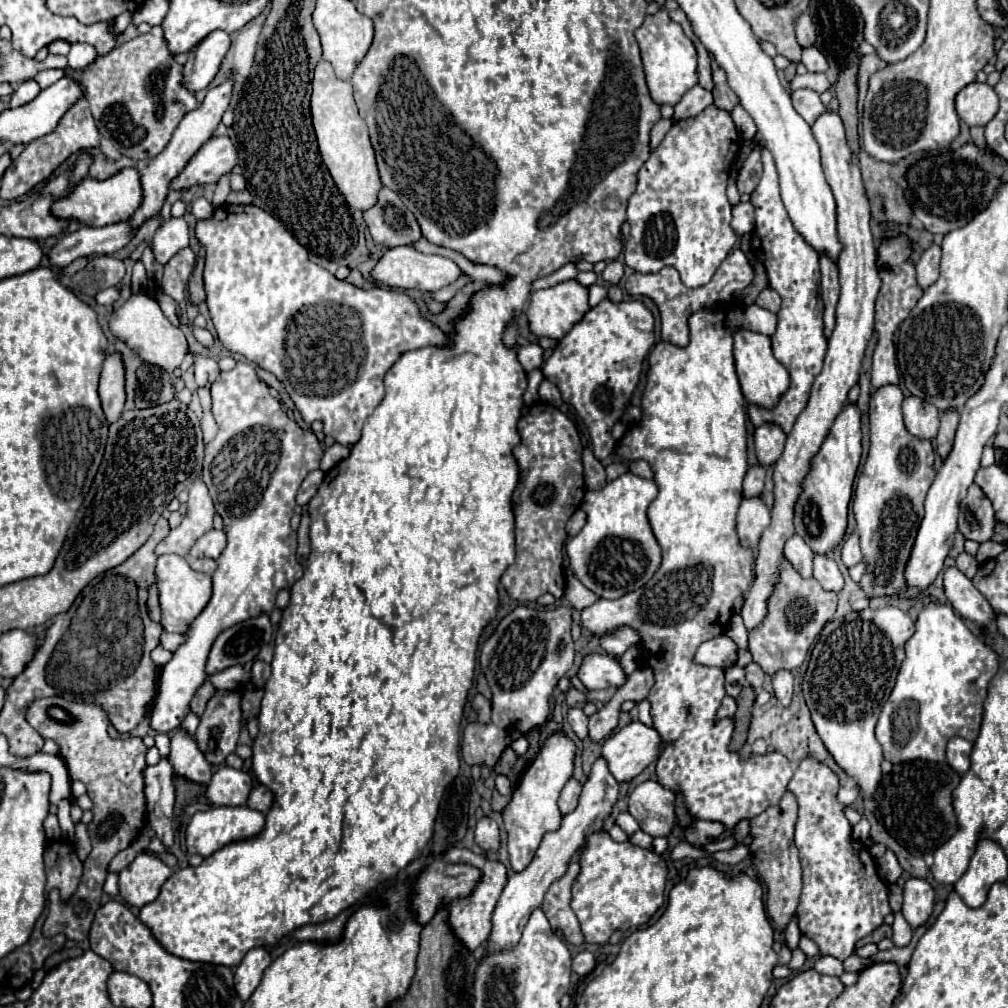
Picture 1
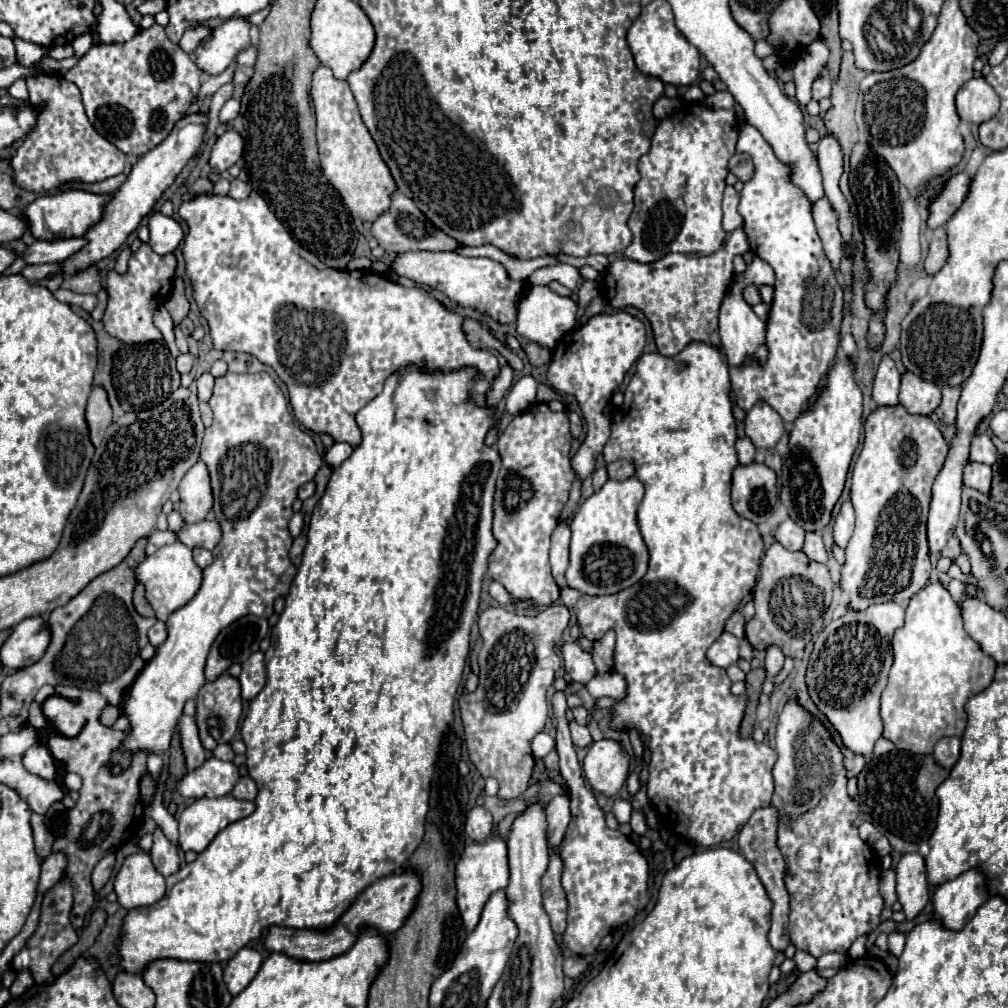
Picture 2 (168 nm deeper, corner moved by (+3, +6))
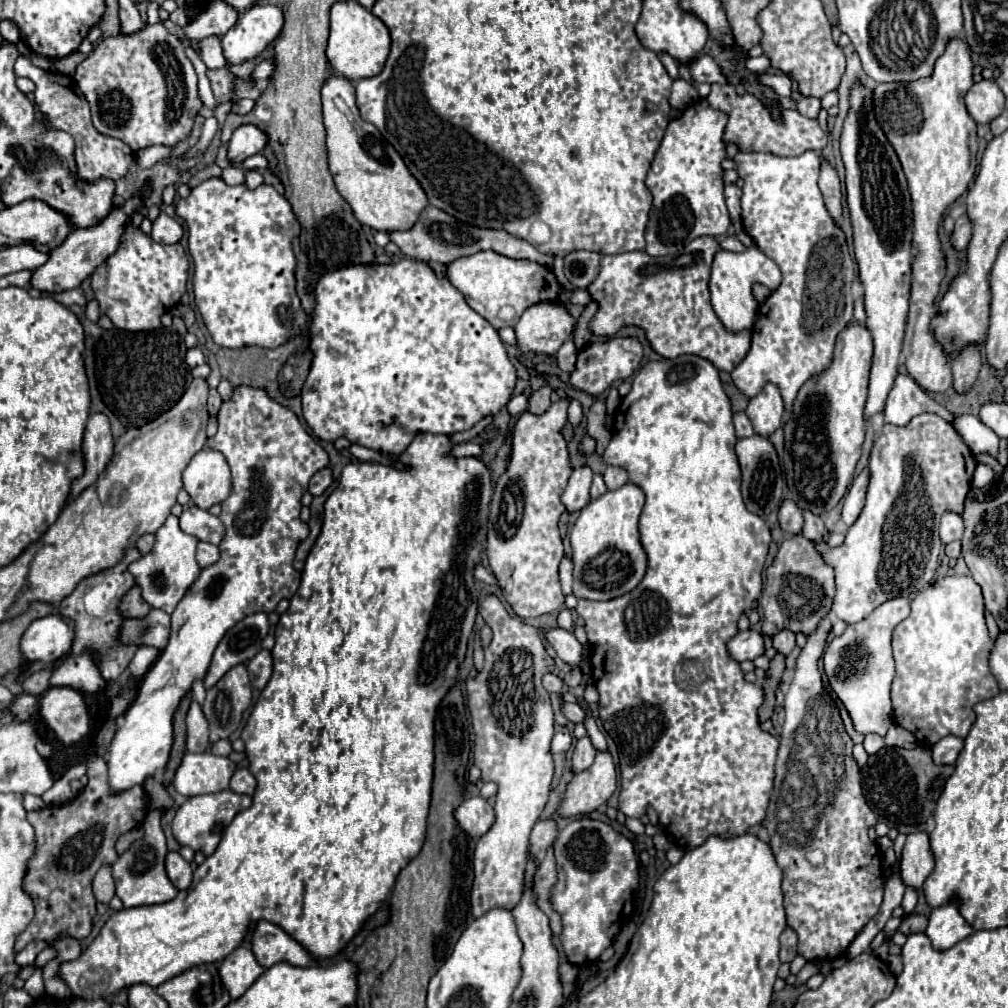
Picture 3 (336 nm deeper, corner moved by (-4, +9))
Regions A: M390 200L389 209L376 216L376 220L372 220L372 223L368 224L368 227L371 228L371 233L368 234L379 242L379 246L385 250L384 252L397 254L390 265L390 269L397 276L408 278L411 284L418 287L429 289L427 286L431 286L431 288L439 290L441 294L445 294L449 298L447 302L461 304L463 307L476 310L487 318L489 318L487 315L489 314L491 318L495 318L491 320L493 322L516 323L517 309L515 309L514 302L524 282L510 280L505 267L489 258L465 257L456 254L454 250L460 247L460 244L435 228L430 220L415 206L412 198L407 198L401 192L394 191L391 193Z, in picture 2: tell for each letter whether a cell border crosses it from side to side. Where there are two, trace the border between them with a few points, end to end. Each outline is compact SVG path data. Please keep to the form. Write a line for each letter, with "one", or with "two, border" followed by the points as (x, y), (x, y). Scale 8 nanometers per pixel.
A: two, border (453, 251), (418, 249), (400, 251), (397, 254)

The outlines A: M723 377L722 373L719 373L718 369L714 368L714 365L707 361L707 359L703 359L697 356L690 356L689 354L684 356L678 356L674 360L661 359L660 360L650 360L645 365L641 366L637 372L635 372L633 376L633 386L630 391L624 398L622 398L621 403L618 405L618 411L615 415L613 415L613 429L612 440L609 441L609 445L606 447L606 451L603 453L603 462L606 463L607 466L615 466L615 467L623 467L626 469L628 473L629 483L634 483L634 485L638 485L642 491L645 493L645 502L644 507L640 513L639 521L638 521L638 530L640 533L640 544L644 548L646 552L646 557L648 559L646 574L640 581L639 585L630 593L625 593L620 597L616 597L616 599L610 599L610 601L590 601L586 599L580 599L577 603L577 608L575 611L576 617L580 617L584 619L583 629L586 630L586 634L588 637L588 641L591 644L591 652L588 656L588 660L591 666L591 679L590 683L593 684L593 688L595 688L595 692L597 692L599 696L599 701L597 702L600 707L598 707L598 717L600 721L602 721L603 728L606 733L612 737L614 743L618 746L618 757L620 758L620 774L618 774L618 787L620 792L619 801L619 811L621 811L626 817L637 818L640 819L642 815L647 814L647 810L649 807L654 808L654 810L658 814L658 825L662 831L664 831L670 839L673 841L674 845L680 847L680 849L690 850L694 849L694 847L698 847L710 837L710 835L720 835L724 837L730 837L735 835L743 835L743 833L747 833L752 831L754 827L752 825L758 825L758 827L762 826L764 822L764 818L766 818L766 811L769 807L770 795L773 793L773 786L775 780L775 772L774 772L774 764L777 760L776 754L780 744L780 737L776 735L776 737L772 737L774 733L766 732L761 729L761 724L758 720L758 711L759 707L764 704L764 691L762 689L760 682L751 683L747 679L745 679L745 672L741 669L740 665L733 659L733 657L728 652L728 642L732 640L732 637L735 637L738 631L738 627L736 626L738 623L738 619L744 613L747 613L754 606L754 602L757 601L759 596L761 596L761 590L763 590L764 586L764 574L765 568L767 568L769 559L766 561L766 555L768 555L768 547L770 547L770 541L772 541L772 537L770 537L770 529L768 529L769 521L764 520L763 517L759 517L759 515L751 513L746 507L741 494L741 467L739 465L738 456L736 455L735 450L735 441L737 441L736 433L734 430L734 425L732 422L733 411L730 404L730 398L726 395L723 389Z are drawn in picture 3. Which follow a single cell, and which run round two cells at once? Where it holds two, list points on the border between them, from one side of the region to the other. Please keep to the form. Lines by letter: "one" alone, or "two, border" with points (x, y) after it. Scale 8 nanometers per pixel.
A: one

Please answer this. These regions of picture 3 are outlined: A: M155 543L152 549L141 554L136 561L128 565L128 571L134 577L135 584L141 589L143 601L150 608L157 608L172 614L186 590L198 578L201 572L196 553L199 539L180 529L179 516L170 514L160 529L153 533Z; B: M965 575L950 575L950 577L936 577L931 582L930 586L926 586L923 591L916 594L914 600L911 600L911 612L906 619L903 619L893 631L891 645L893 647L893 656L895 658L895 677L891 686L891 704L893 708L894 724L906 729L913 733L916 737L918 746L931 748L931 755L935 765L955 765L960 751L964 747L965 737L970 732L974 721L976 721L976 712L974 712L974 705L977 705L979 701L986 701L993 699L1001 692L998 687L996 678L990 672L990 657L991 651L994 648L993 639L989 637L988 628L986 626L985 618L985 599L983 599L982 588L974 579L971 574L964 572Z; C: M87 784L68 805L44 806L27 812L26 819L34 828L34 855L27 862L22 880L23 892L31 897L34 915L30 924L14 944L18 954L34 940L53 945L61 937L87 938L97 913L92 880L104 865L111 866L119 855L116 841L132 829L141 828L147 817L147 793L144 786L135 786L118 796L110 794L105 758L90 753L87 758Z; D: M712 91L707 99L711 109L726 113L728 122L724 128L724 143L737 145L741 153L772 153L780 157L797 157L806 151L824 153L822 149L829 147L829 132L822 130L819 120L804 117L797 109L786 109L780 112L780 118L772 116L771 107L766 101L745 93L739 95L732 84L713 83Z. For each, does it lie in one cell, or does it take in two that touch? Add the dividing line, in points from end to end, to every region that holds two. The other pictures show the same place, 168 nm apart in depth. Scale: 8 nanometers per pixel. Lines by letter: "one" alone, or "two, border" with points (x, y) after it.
A: one
B: two, border (962, 740), (954, 734), (948, 734), (940, 738), (931, 748)
C: one
D: one

